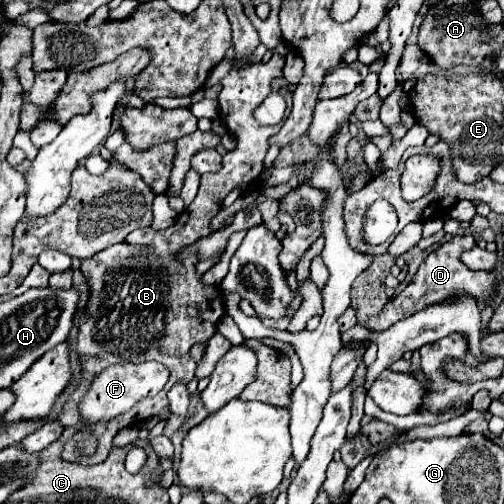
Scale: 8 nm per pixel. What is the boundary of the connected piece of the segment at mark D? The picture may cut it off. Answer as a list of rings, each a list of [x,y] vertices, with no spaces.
[[[461,235],[461,237],[453,237],[451,241],[439,245],[435,251],[431,251],[425,261],[419,265],[417,273],[413,275],[411,283],[399,293],[395,295],[395,299],[389,299],[389,303],[381,309],[381,313],[377,317],[371,317],[367,323],[363,323],[369,331],[383,331],[387,327],[391,327],[393,323],[405,319],[407,315],[413,315],[415,311],[421,311],[423,307],[435,305],[435,303],[443,303],[447,299],[451,299],[451,295],[465,295],[469,293],[473,299],[483,301],[483,303],[491,303],[493,301],[493,289],[495,289],[495,277],[487,271],[469,271],[461,261],[459,255],[463,249],[469,249],[475,245],[475,239],[471,235]]]

